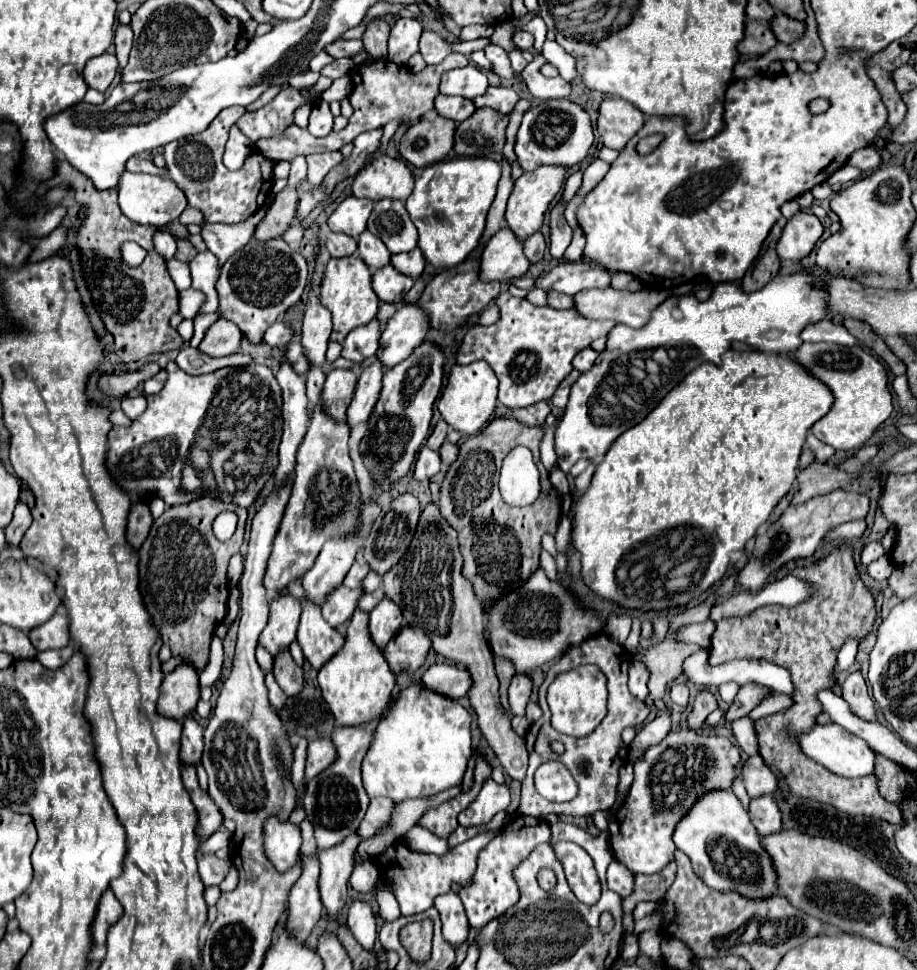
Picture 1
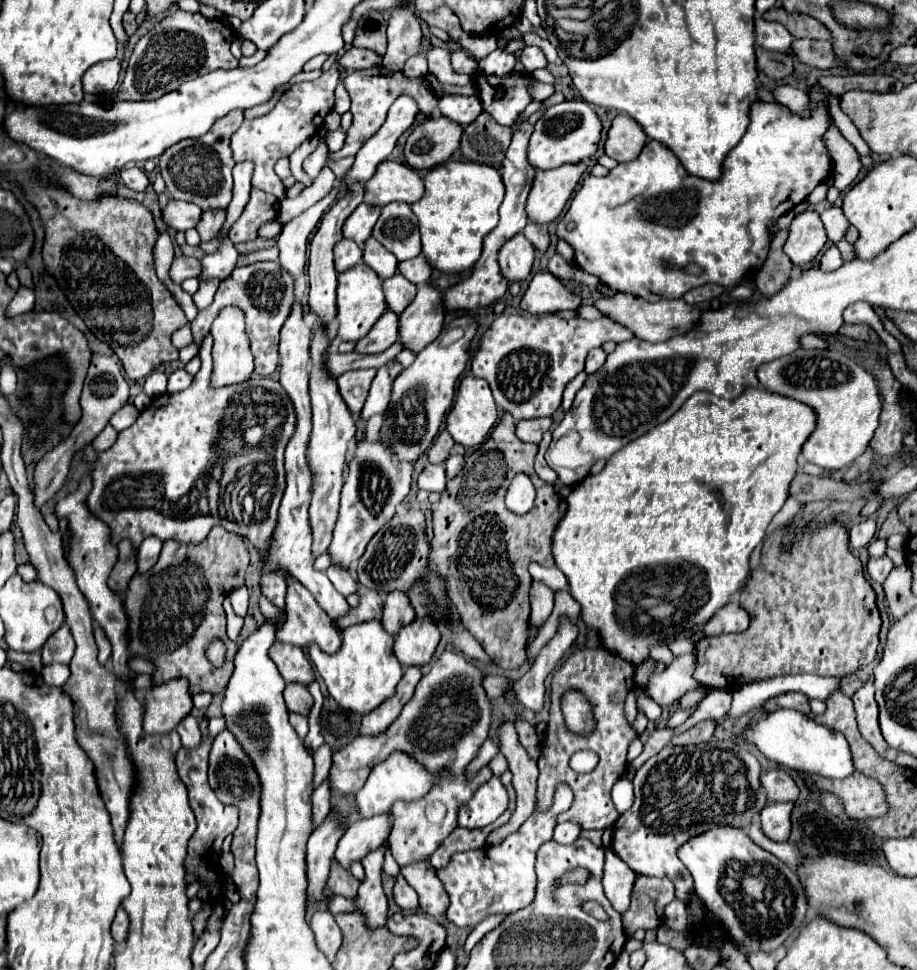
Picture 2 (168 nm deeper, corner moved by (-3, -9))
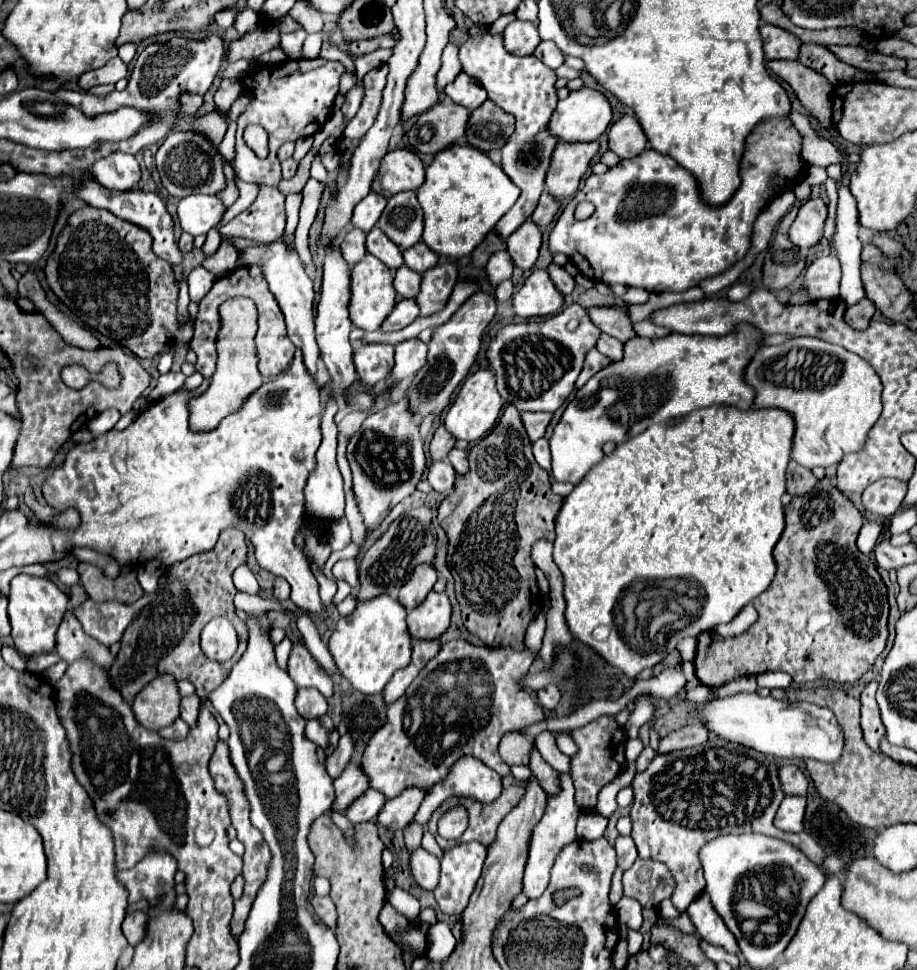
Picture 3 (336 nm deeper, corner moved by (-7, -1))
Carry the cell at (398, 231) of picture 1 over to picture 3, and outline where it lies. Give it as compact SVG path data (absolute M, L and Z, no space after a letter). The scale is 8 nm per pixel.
M403 191L389 199L379 219L379 229L383 229L401 251L421 241L423 211L415 191Z

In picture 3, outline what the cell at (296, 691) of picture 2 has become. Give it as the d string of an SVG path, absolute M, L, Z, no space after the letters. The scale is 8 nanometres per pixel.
M299 689L297 699L295 699L295 707L297 707L299 715L303 715L305 719L319 719L329 709L325 697L315 689Z

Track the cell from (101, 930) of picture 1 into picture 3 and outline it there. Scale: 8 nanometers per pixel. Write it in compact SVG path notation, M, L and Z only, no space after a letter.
M131 913L125 917L123 921L123 933L129 941L129 945L137 945L143 941L145 933L147 933L147 923L149 923L149 915L147 913Z

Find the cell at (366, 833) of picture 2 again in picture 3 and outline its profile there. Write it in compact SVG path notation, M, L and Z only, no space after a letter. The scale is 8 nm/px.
M407 787L401 795L389 799L385 803L385 807L381 809L377 821L387 827L389 831L397 831L397 829L405 829L407 823L413 821L421 801L425 799L427 791L419 789L419 787Z

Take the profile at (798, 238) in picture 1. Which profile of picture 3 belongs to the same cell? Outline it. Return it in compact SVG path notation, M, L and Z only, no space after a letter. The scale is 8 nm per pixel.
M821 197L809 199L801 205L791 229L789 239L797 247L813 247L823 237L823 225L827 219L827 205Z

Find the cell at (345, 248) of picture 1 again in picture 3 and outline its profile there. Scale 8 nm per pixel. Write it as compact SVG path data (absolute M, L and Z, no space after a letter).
M351 229L343 239L341 239L341 253L343 257L347 259L349 265L355 265L359 263L367 249L365 249L365 231L357 231L357 229Z

